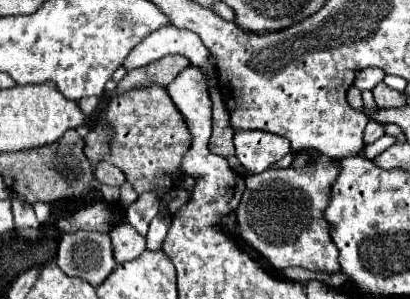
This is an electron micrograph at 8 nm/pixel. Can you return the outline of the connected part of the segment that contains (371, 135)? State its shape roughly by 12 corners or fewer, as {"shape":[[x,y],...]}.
{"shape":[[370,119],[364,131],[364,143],[384,135],[382,125]]}

